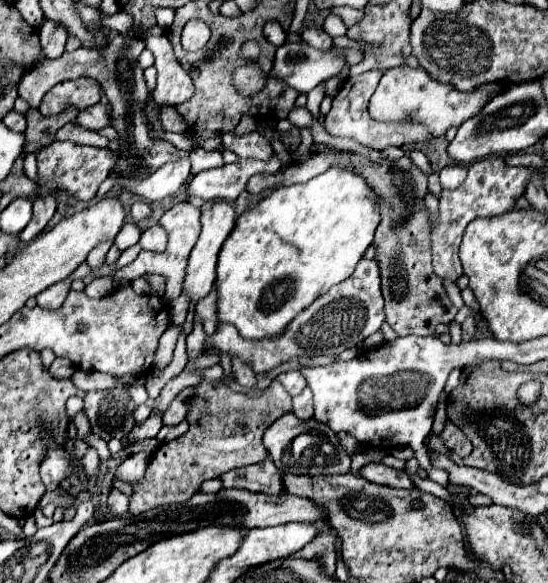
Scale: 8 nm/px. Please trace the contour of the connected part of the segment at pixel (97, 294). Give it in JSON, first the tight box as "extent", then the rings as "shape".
{"extent":[84,277,113,298],"shape":[[[98,277],[88,284],[84,292],[90,298],[102,298],[113,291],[113,282],[111,277]]]}

